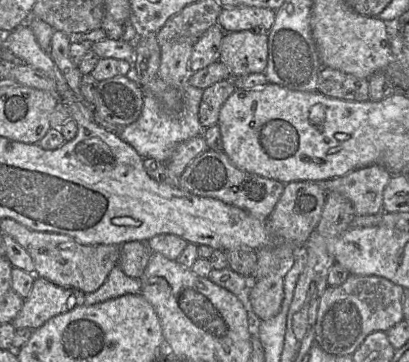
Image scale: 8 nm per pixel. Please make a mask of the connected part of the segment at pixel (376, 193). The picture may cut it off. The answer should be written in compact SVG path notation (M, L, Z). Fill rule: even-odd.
M370 165L361 169L356 169L342 177L333 178L327 181L305 181L305 182L318 182L327 193L337 192L346 197L352 204L356 215L374 215L383 211L383 192L389 183L392 174L384 167L379 165Z

